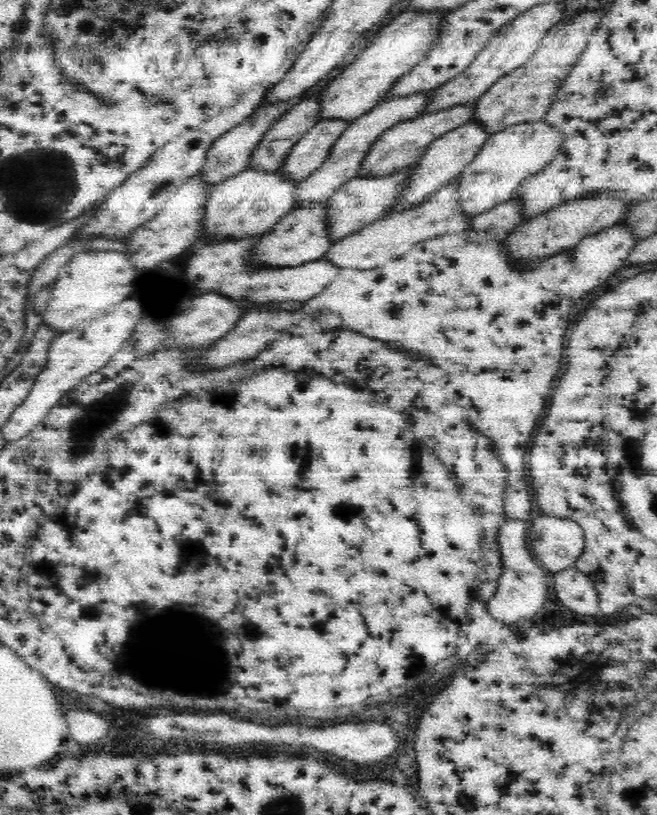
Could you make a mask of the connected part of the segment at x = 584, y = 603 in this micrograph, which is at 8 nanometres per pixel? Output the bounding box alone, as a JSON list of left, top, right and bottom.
[554,566,598,616]

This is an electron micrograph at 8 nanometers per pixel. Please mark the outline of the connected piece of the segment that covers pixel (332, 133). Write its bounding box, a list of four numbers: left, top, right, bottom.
[278,119,349,183]

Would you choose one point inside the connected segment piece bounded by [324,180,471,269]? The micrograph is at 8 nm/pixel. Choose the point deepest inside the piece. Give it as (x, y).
(390, 237)

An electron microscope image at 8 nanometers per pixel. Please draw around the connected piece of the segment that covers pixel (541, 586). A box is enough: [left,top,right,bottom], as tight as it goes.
[488,517,548,624]

